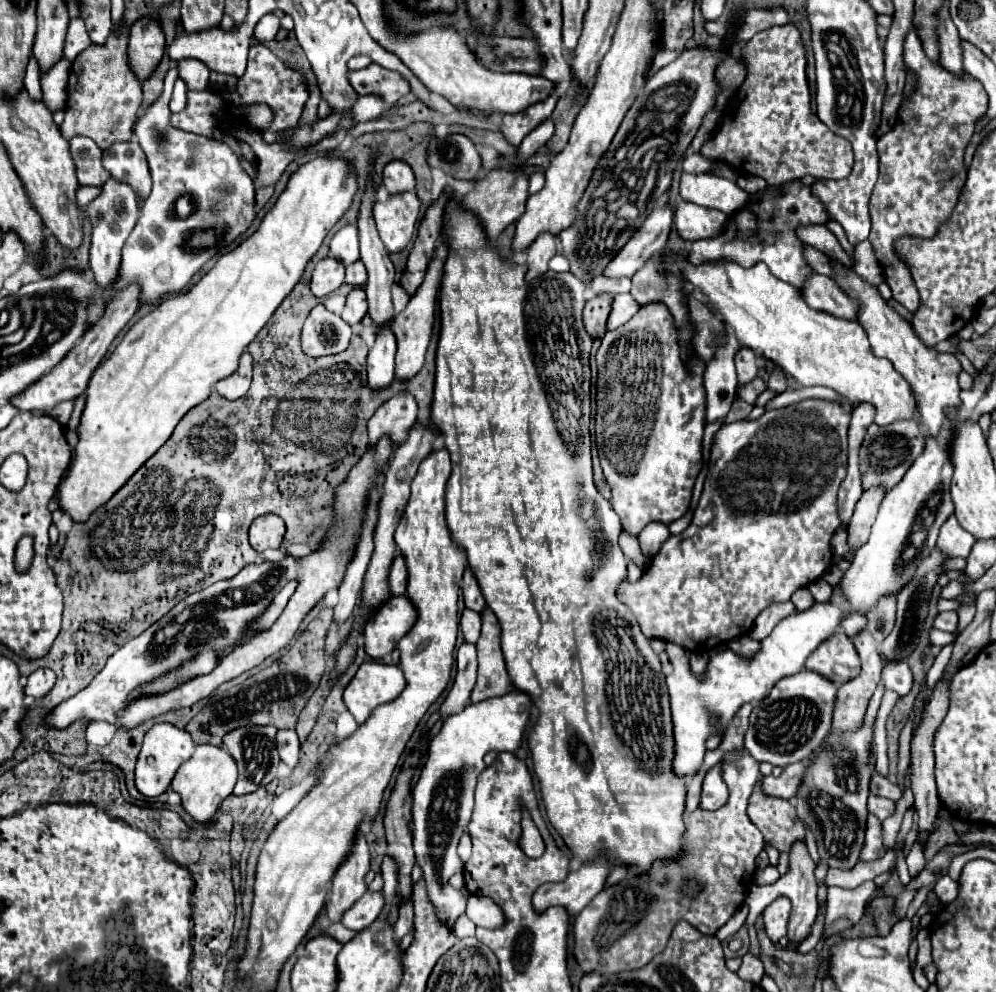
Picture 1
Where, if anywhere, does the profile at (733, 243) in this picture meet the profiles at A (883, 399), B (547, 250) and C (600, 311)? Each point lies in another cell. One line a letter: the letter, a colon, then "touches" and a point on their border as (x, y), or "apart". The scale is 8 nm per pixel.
A: touches (750, 267)
B: apart
C: apart

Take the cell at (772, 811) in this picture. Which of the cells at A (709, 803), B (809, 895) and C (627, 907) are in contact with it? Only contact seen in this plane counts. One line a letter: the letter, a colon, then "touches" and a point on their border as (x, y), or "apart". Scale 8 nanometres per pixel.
A: apart
B: touches (794, 843)
C: touches (749, 817)

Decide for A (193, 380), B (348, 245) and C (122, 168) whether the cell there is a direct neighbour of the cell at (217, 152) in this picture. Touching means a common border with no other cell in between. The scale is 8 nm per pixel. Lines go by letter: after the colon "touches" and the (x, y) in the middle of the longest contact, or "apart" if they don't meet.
A: touches (173, 294)
B: apart
C: touches (148, 166)

